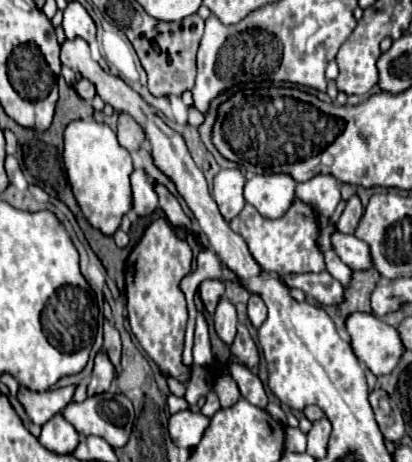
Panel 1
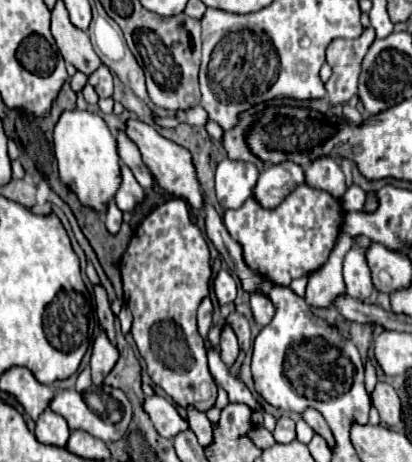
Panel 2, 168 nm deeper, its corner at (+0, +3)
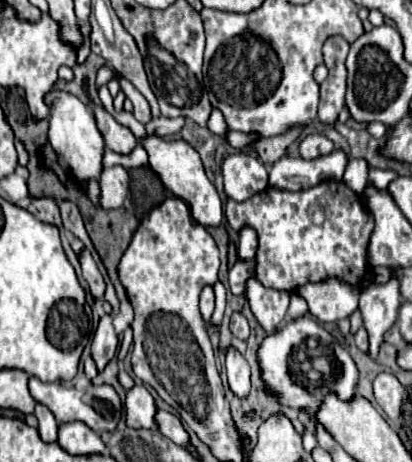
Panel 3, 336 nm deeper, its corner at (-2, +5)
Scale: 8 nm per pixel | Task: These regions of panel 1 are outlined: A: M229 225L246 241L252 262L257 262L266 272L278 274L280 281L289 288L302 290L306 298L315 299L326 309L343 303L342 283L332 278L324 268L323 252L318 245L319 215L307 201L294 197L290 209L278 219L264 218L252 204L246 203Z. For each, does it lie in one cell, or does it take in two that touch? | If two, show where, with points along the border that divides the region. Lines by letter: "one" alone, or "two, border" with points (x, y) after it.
A: two, border (324, 269), (318, 272), (279, 275)

